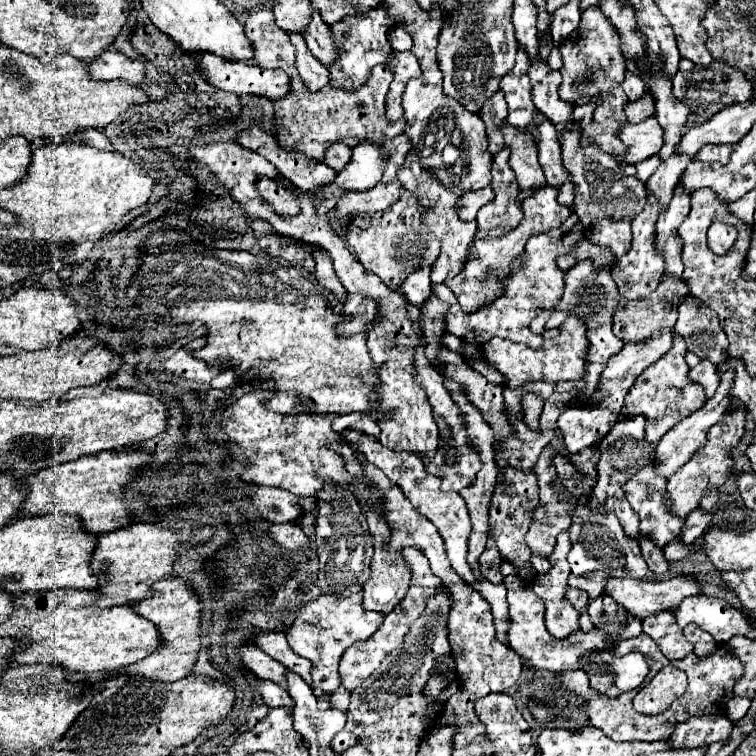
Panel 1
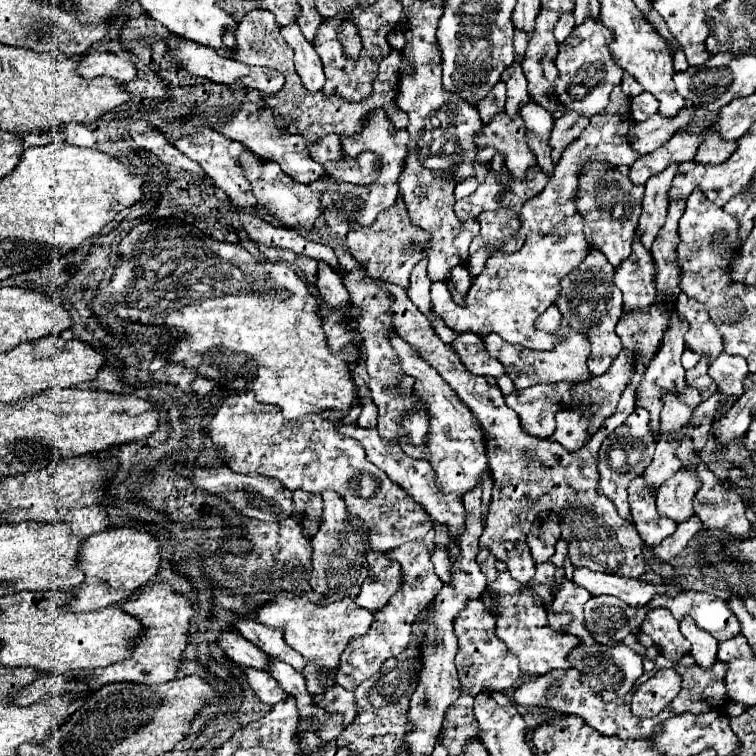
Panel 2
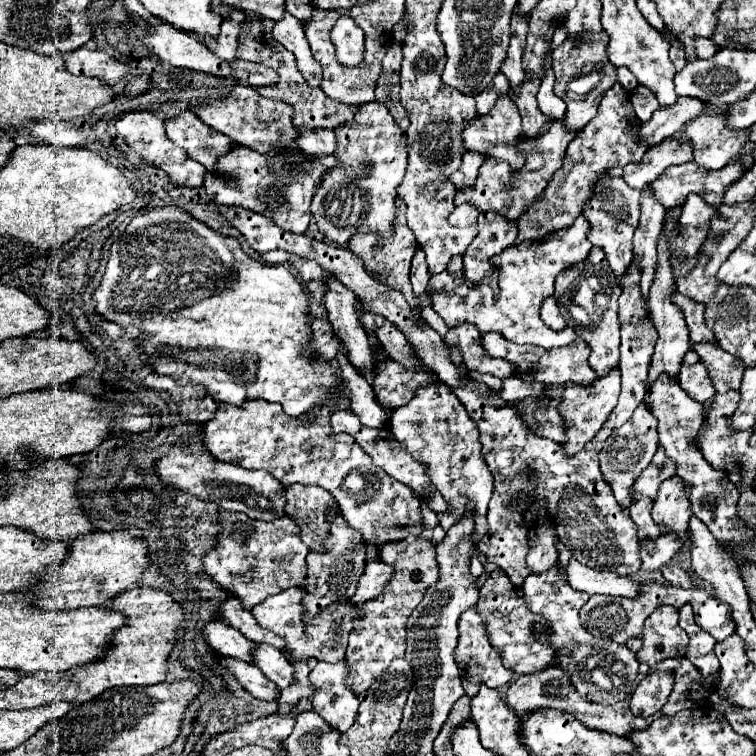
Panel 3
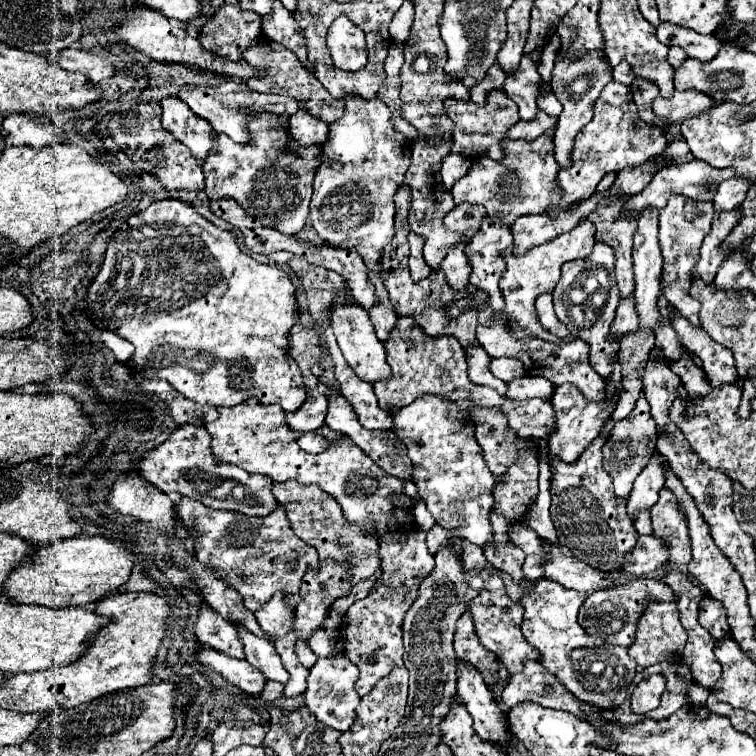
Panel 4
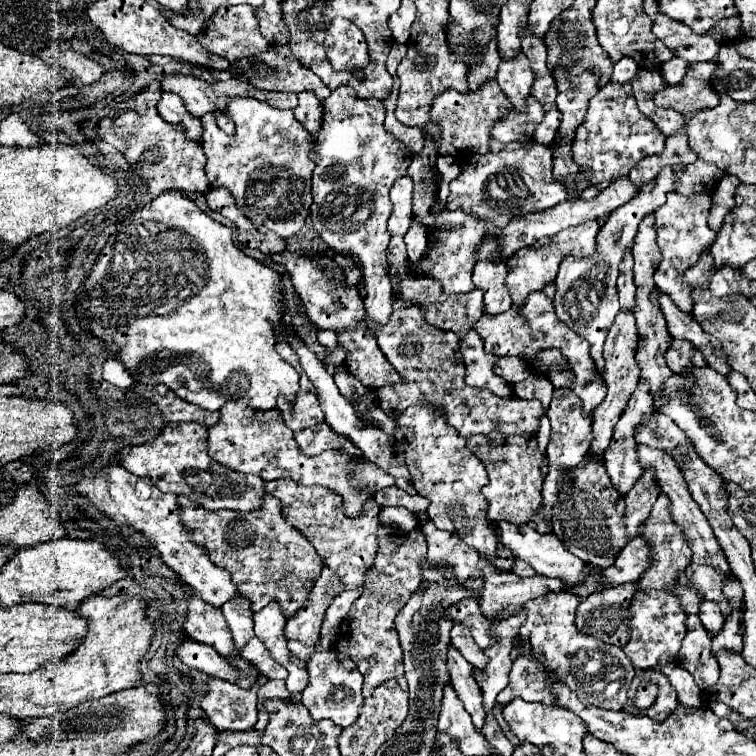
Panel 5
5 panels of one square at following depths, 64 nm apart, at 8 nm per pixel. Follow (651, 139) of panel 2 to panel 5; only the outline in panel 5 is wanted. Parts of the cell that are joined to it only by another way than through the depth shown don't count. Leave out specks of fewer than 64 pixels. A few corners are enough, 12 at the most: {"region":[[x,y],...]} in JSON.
{"region":[[716,62],[690,64],[684,84],[668,84],[656,106],[696,114],[720,102]]}

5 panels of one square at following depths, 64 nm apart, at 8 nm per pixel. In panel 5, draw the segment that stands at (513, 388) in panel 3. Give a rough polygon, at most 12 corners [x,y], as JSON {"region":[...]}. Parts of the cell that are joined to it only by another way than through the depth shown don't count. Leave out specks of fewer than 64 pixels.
{"region":[[532,374],[514,384],[518,398],[536,398],[544,410],[554,386],[546,376]]}

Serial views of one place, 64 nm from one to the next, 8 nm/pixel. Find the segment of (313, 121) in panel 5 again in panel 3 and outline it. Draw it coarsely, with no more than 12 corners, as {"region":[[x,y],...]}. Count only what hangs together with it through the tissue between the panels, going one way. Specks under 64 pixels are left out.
{"region":[[296,128],[296,144],[312,156],[332,154],[336,136],[328,128]]}

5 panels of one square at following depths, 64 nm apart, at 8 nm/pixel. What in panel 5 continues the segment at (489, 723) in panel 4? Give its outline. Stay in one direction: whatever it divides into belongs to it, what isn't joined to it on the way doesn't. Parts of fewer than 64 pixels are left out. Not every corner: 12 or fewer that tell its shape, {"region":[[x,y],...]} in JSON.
{"region":[[448,644],[452,686],[472,716],[484,724],[482,692],[474,682],[474,666]]}

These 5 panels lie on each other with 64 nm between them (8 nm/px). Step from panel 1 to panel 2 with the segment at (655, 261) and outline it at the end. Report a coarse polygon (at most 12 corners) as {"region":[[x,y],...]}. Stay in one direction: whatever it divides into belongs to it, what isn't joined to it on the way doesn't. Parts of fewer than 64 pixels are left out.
{"region":[[640,244],[614,274],[624,312],[648,308],[656,296],[654,260]]}

